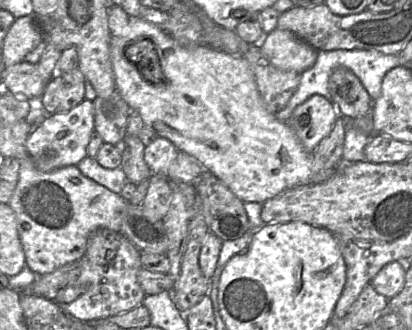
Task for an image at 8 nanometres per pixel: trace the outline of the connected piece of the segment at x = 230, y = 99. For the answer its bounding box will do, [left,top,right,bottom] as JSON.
[110,17,335,204]

